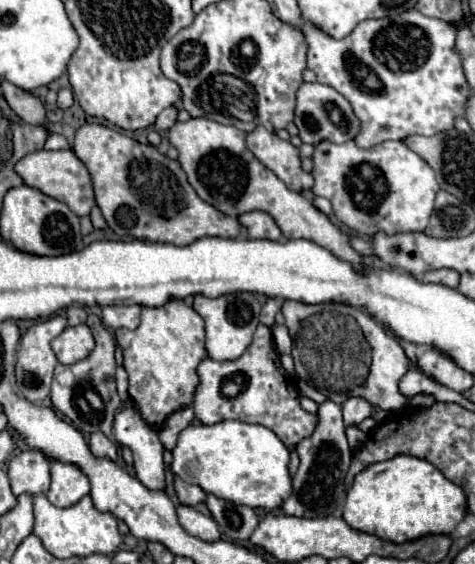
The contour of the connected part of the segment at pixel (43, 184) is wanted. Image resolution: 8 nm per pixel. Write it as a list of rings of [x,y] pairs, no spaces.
[[[39,150],[27,154],[25,158],[21,158],[21,162],[17,162],[17,174],[23,178],[27,186],[37,188],[59,202],[65,202],[77,216],[89,216],[91,208],[95,206],[95,194],[93,194],[93,182],[89,170],[73,154],[73,150],[57,150],[57,152]]]

